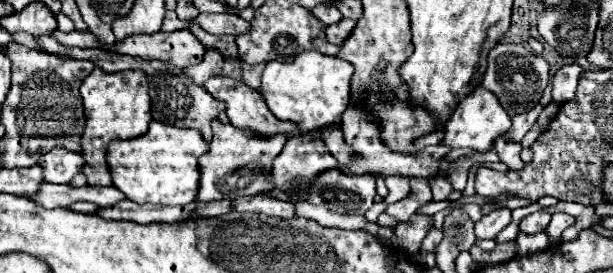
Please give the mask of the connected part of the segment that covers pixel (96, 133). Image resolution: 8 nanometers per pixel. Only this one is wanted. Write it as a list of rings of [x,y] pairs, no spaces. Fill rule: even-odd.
[[[94,69],[84,83],[80,85],[80,95],[84,99],[84,175],[90,185],[112,185],[106,167],[106,149],[114,139],[134,139],[148,131],[150,115],[150,95],[148,95],[148,75],[144,71],[118,71],[106,73],[102,69]]]

